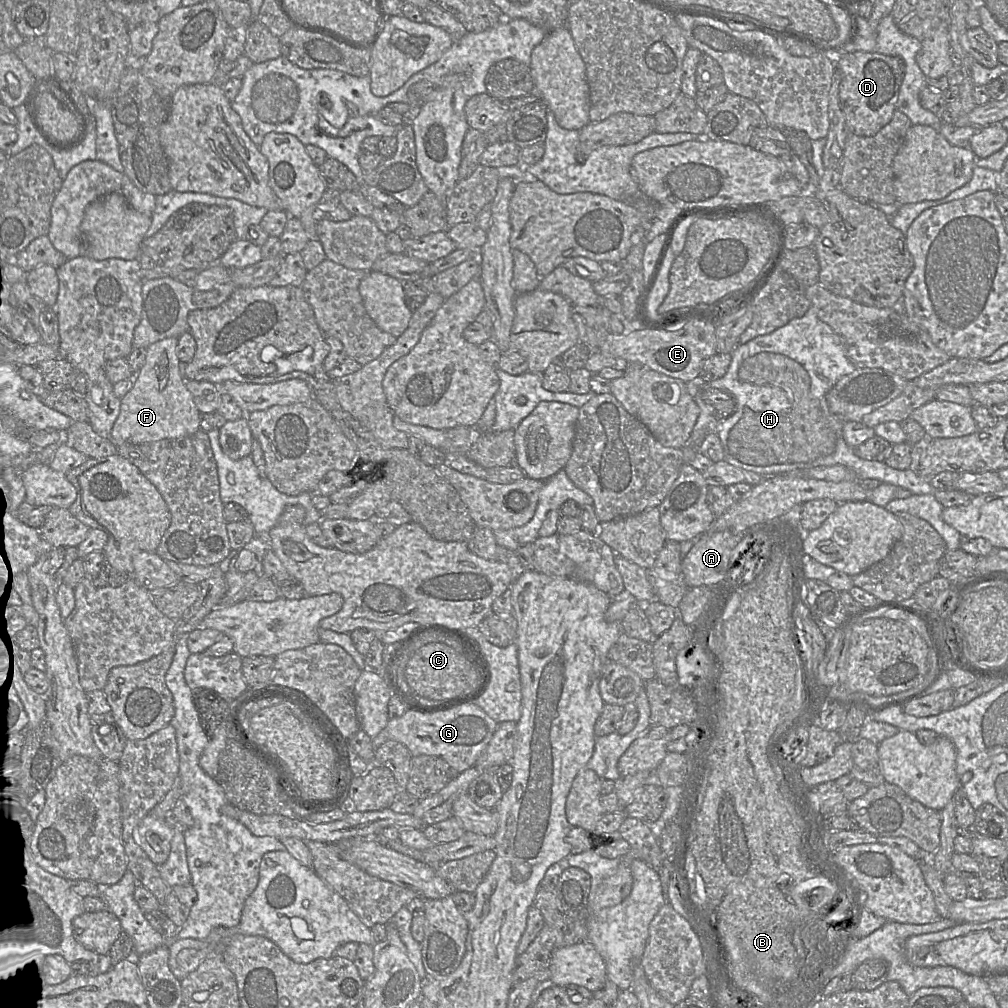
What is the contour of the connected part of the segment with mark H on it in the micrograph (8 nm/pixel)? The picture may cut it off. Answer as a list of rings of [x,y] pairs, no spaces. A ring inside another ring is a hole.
[[[812,304],[803,316],[793,318],[773,332],[757,336],[745,344],[738,343],[731,355],[732,360],[726,374],[721,378],[705,382],[702,387],[709,386],[729,391],[735,399],[736,410],[728,418],[717,422],[714,417],[714,407],[702,399],[699,391],[699,394],[694,396],[694,400],[700,408],[700,414],[688,440],[689,446],[699,451],[699,446],[705,436],[710,431],[716,432],[721,440],[726,462],[764,477],[818,466],[837,464],[846,466],[853,471],[859,481],[872,478],[881,482],[875,489],[867,490],[866,501],[885,507],[891,513],[907,512],[924,519],[941,535],[947,551],[960,549],[961,534],[943,520],[944,507],[934,497],[935,490],[927,478],[909,468],[899,470],[888,466],[883,461],[862,459],[844,441],[842,435],[844,422],[830,412],[826,394],[839,378],[852,373],[857,367],[846,356],[832,328],[819,319],[816,308]],[[897,487],[908,489],[912,495],[905,499],[894,498]]]

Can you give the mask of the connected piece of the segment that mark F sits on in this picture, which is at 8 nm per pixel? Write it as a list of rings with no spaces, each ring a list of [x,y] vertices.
[[[171,337],[146,348],[145,362],[134,373],[132,388],[120,399],[120,413],[109,436],[116,446],[178,439],[200,429],[200,411],[181,377],[177,343],[178,338]]]

